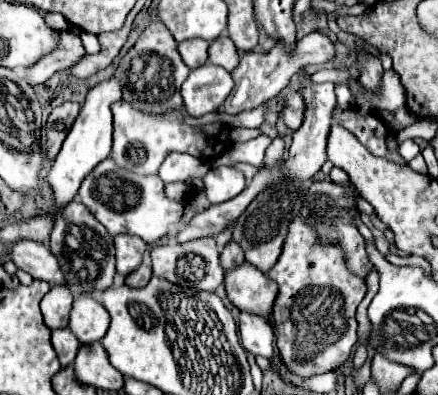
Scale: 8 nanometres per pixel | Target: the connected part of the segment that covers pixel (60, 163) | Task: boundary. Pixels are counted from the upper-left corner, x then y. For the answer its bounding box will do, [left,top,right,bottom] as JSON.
[47,77,121,209]

